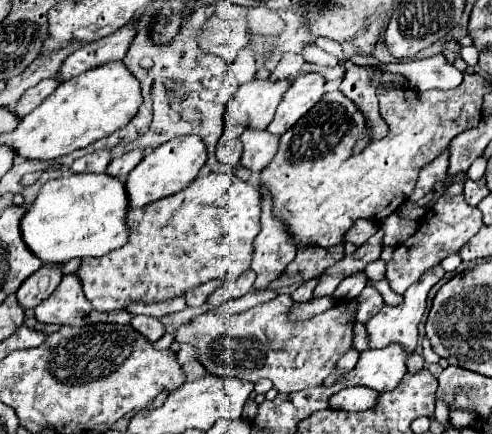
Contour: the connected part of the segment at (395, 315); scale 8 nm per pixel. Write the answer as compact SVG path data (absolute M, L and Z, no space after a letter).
M435 266L431 270L427 270L427 274L423 274L423 278L419 278L419 282L411 284L405 294L403 294L403 302L397 306L383 306L379 314L375 314L369 322L367 322L367 332L369 332L369 340L371 340L371 348L383 348L389 342L399 342L403 344L409 352L415 350L417 346L417 336L419 336L419 322L423 318L425 312L425 300L429 290L443 278L445 270L441 266Z

